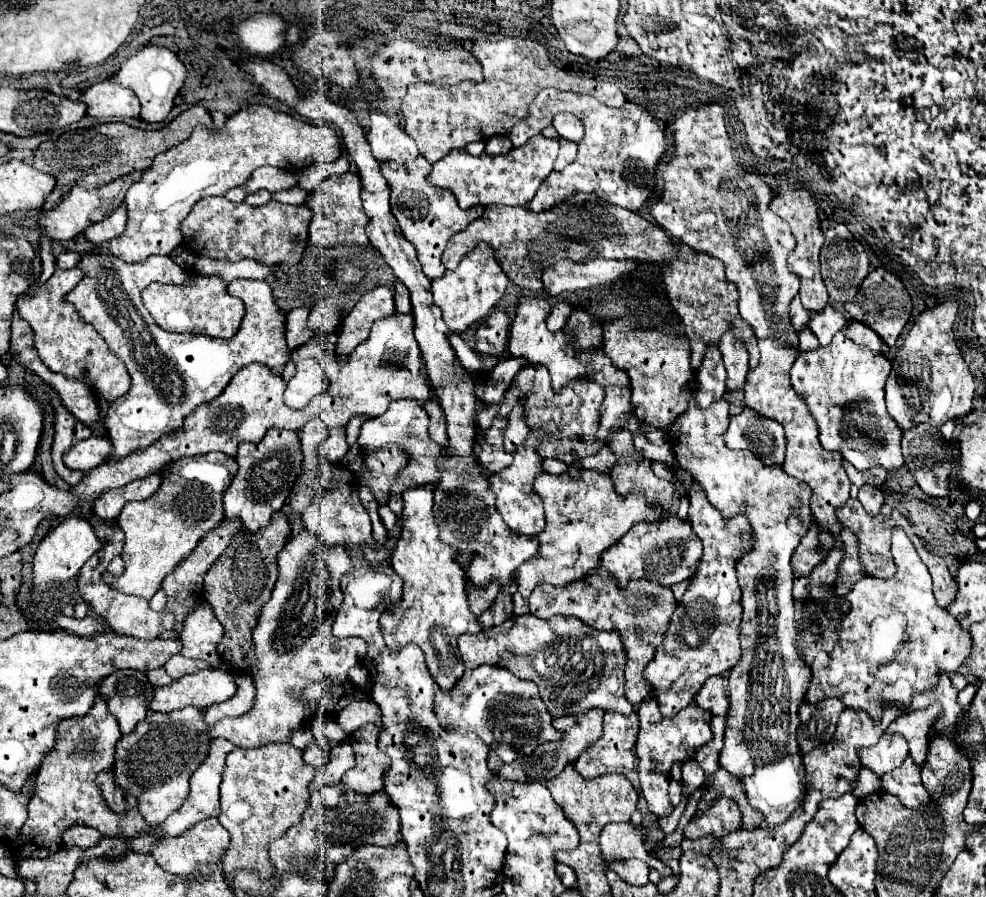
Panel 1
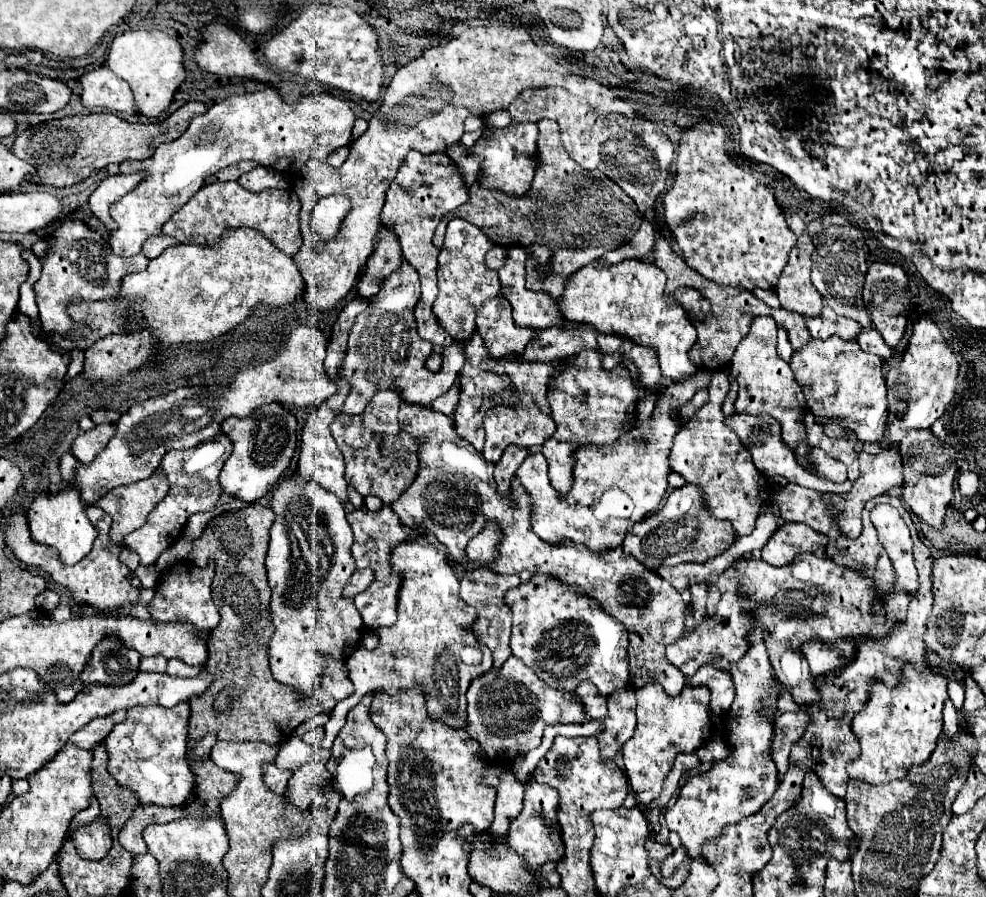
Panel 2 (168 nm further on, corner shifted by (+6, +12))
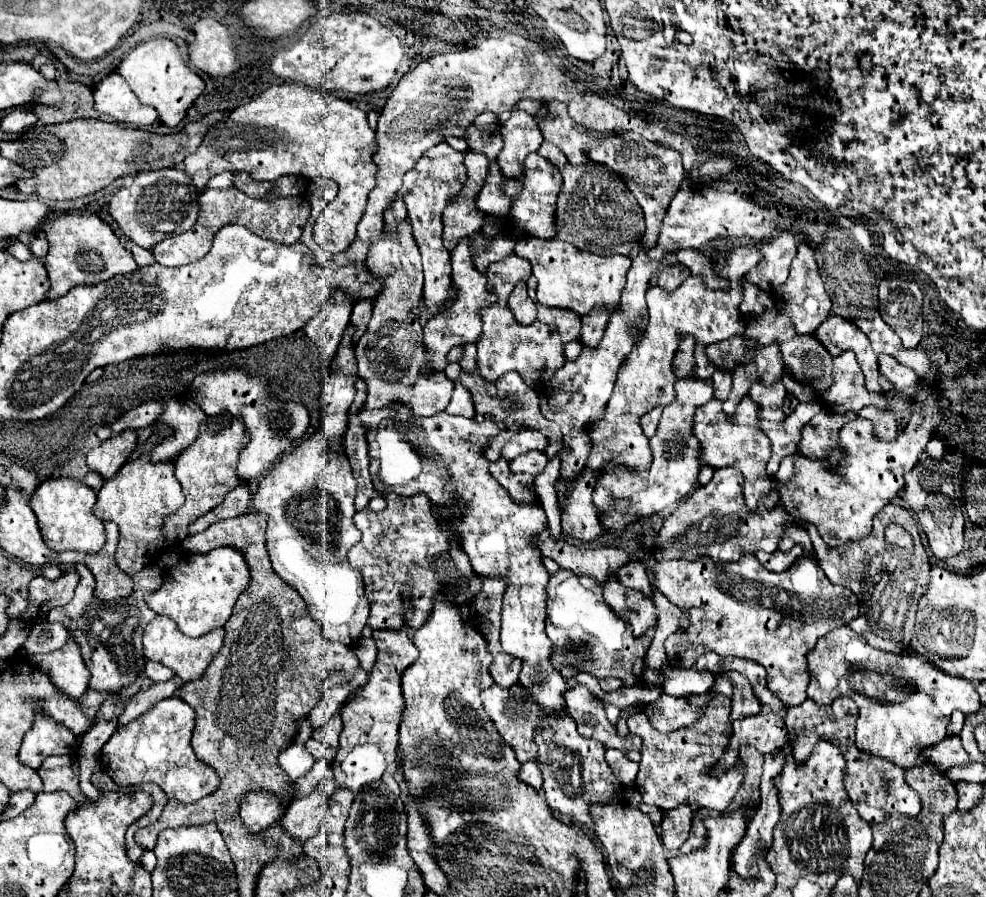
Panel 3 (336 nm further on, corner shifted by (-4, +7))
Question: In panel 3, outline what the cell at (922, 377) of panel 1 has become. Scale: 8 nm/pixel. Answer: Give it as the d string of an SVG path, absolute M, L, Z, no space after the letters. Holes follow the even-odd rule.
M920 390L908 426L892 442L876 438L872 423L867 419L848 422L838 442L838 448L842 448L838 466L830 470L818 468L818 460L796 454L792 478L784 484L774 478L776 486L770 490L770 496L758 504L758 512L750 512L742 500L742 474L738 468L718 468L706 486L698 488L666 518L658 532L654 552L658 560L696 560L700 556L710 556L714 562L734 562L740 558L742 550L748 554L758 550L774 552L788 526L804 528L806 522L818 528L818 534L830 548L860 540L870 534L874 514L900 492L904 474L918 464L918 456L924 452L940 420L938 392Z

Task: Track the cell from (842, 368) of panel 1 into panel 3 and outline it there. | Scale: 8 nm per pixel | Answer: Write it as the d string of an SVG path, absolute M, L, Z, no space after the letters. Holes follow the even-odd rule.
M844 352L834 358L834 384L824 394L824 410L828 412L860 412L864 406L874 404L878 408L886 408L888 400L880 394L868 392L864 388L864 374L856 362L854 352Z

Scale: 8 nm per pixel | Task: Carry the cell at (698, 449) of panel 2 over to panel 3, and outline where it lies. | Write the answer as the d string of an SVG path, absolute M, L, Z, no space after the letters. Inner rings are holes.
M746 396L746 400L738 404L736 412L732 416L726 416L722 412L722 402L712 398L708 404L700 406L694 414L694 436L700 440L702 446L700 456L702 466L714 466L714 468L728 464L738 466L746 480L744 498L750 510L756 510L756 504L762 498L762 494L770 492L772 488L772 478L766 474L766 464L770 460L770 440L760 428L758 410L760 406L750 396Z

